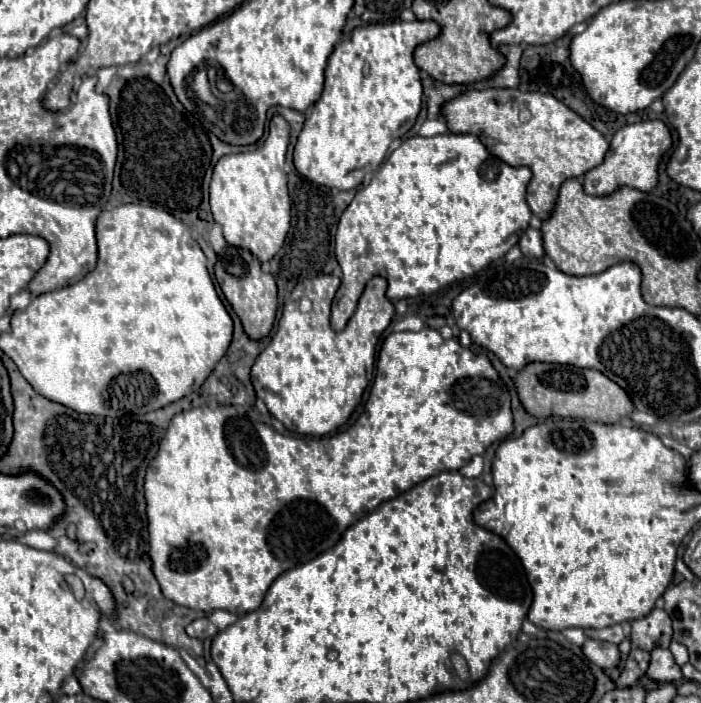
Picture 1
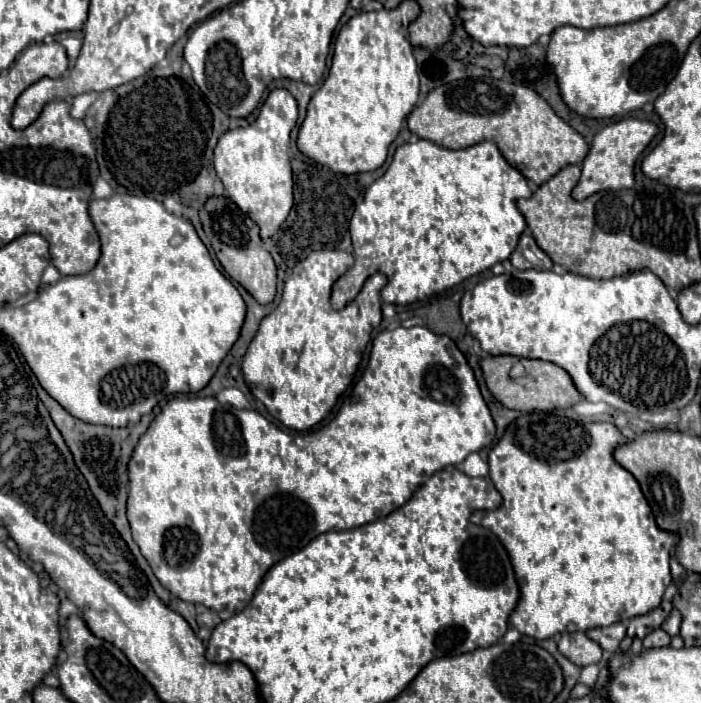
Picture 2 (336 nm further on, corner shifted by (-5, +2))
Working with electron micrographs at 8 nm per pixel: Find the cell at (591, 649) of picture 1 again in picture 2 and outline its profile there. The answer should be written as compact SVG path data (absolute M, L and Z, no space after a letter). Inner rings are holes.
M582 631L562 633L562 639L558 641L558 651L578 667L602 661L602 649Z

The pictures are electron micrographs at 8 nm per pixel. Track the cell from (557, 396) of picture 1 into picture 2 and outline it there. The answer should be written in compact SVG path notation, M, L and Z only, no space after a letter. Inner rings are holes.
M498 355L498 357L484 357L480 359L480 369L486 381L486 387L490 393L508 409L516 411L552 411L552 409L566 409L572 407L582 399L578 389L574 387L570 375L548 361L538 361L538 359L518 359L514 355ZM514 363L524 365L524 375L522 377L510 377L510 369Z

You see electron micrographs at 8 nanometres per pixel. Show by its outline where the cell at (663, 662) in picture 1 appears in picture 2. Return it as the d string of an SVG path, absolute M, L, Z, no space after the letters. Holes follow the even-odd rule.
M654 629L652 633L648 633L648 635L644 637L644 647L646 647L646 649L666 647L666 645L670 645L670 637L668 637L668 633L662 631L662 629Z

